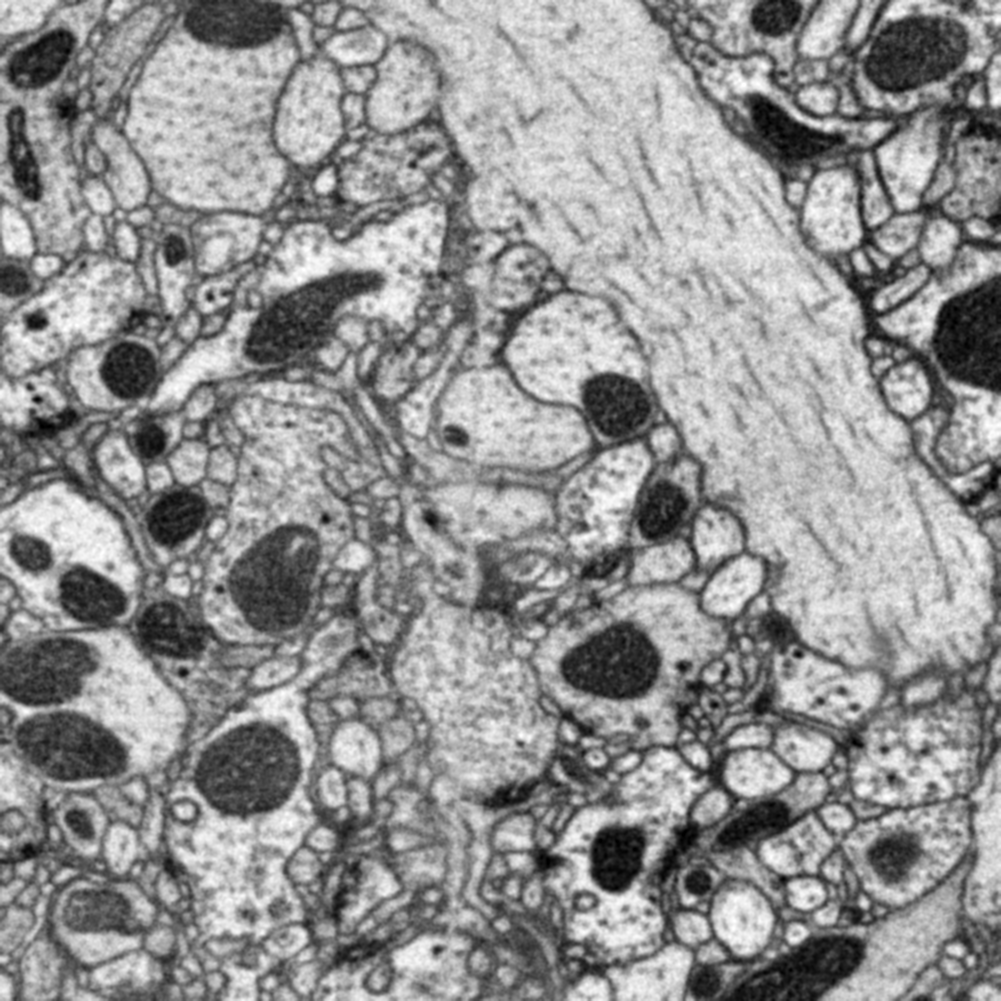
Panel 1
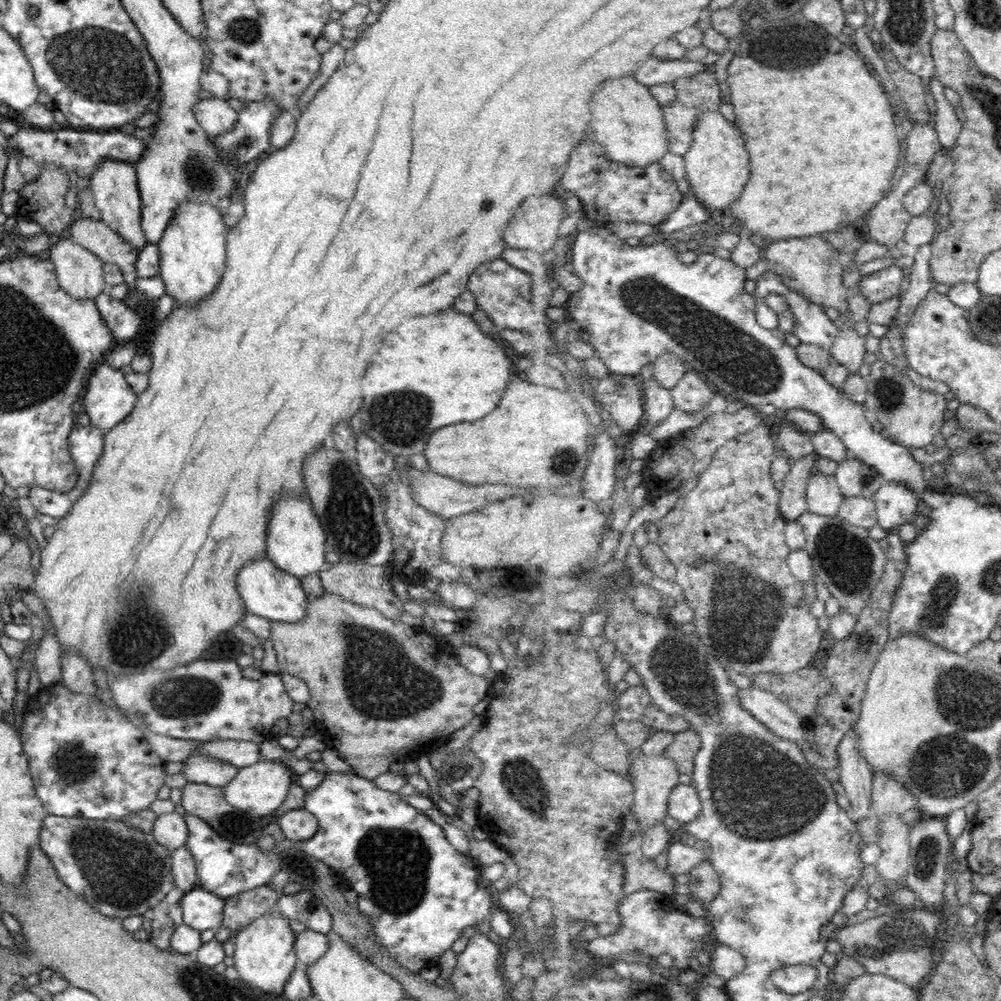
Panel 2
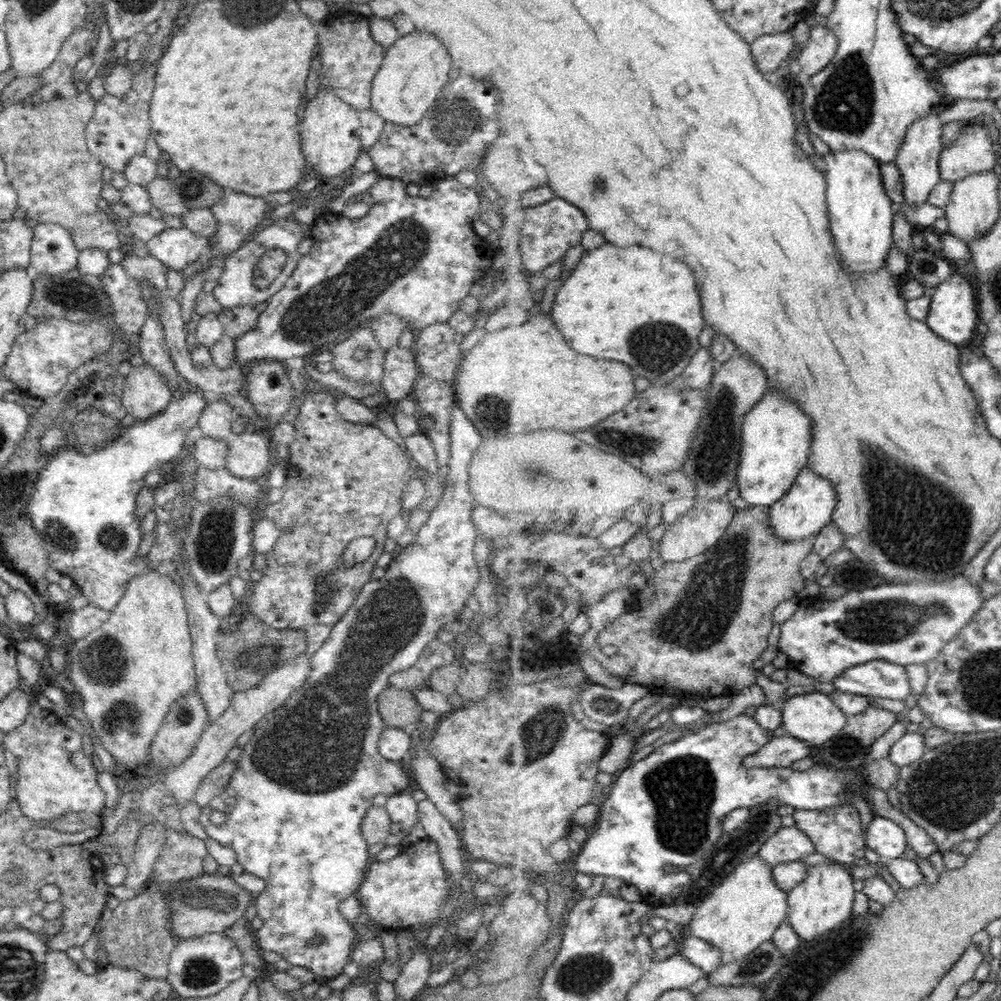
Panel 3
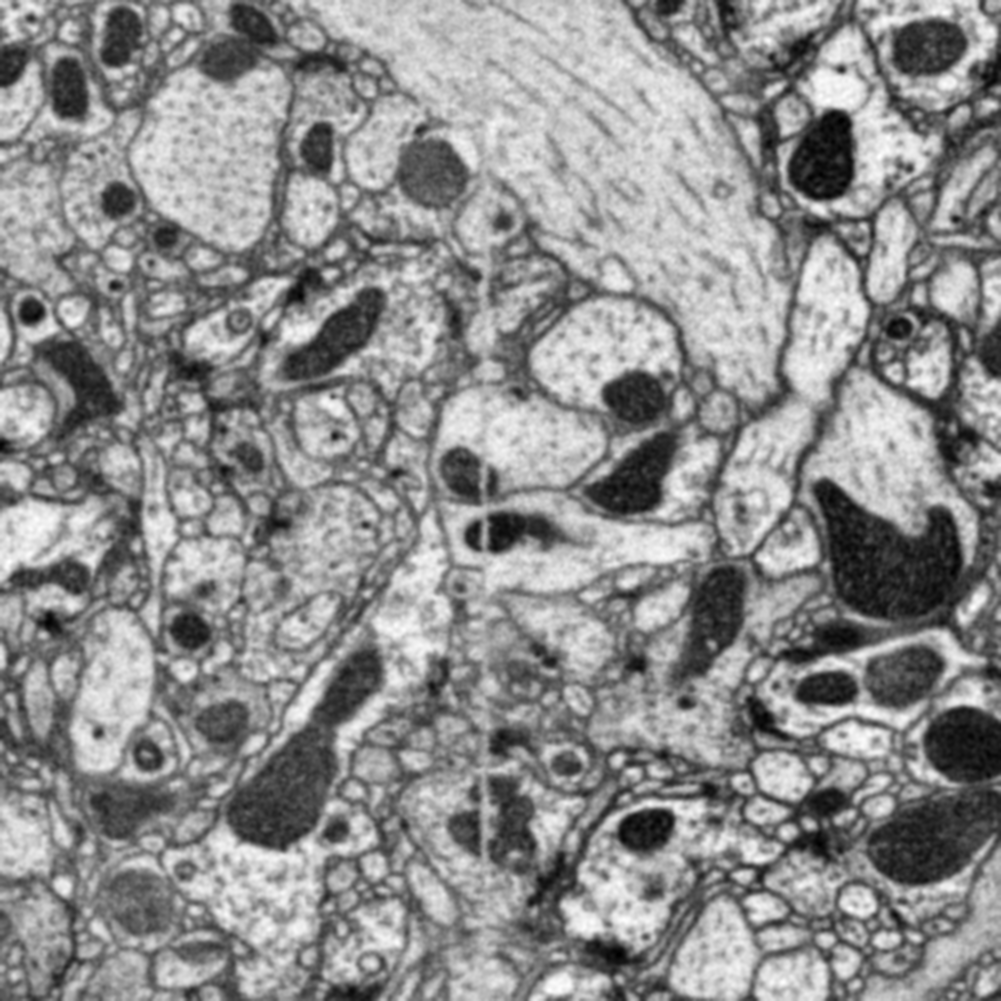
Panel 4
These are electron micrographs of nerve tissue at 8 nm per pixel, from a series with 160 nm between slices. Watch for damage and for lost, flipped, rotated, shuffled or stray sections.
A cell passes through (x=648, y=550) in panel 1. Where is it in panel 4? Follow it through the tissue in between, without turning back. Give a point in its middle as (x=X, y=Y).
(x=656, y=610)

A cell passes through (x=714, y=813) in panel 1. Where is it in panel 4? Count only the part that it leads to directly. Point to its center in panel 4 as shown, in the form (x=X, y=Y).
(x=759, y=811)

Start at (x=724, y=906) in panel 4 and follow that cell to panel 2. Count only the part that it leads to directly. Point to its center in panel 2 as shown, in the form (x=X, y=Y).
(x=356, y=997)

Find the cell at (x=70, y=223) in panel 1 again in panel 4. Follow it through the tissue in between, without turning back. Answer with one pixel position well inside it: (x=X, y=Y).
(x=18, y=204)

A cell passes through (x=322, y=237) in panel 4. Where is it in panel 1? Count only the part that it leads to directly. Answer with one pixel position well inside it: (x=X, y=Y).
(x=307, y=126)

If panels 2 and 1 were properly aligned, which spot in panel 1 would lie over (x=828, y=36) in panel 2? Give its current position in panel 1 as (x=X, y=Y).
(x=197, y=10)

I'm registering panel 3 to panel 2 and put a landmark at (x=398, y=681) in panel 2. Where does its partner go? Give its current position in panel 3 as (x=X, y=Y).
(x=670, y=618)

